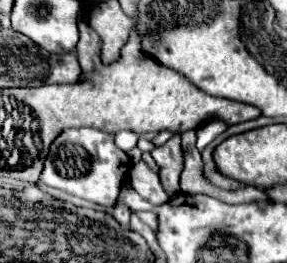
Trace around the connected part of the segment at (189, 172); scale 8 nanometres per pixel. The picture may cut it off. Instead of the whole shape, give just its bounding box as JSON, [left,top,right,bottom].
[181,130,237,204]

